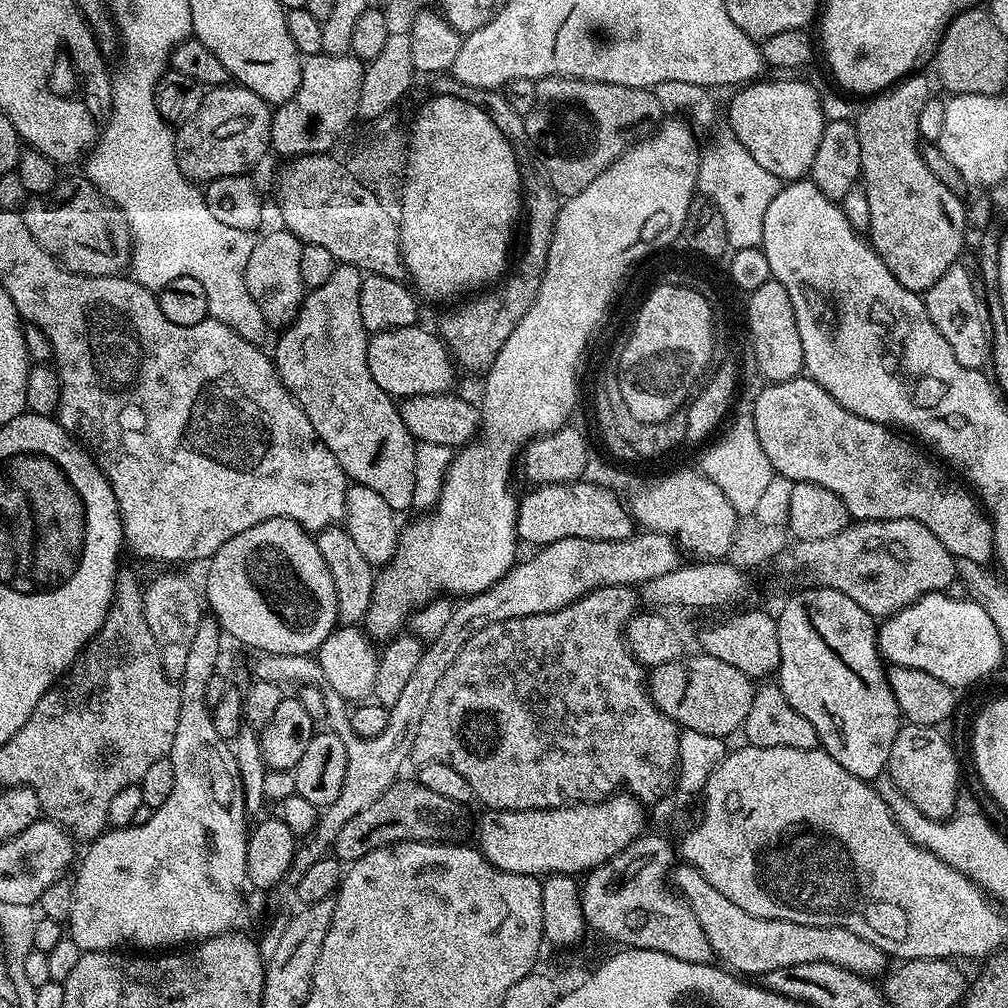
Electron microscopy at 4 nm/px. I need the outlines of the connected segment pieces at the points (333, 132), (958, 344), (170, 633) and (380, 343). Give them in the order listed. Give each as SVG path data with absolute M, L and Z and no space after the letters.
M309 56L301 63L298 90L285 104L275 109L272 118L273 153L295 158L319 156L333 151L340 135L351 126L357 111L359 91L362 88L365 61L355 56Z
M963 263L952 265L934 286L923 293L924 305L928 320L938 326L938 334L950 342L950 350L954 350L954 358L967 368L983 369L992 359L992 323L983 299L978 295L978 284L963 268Z
M172 572L169 576L160 576L143 585L144 613L146 626L150 626L150 634L154 634L154 642L160 651L162 666L166 674L173 678L180 678L185 669L186 658L189 657L190 646L193 645L194 634L202 619L202 596L184 576Z
M420 327L377 332L368 341L366 362L370 378L374 378L374 382L378 382L378 386L382 386L382 390L390 397L439 396L451 389L448 387L458 373L454 357L444 341L435 331L427 332Z

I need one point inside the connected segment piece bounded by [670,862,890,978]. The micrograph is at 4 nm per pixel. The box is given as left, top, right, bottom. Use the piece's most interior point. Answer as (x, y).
(749, 944)

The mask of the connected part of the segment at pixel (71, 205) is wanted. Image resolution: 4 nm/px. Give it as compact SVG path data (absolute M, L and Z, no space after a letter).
M86 178L61 179L46 194L28 196L22 215L38 246L78 276L119 276L132 263L132 235L126 218Z

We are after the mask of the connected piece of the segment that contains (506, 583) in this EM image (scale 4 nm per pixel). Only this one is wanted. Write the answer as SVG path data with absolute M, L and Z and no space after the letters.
M647 530L639 534L627 536L625 540L607 542L592 543L582 538L562 538L553 544L545 544L539 550L533 551L536 553L529 560L521 559L503 580L499 580L485 592L461 599L453 607L450 622L443 627L442 634L425 647L418 666L414 666L414 674L410 674L398 702L394 702L394 706L388 709L388 725L386 730L382 730L382 734L374 738L362 738L354 734L352 721L346 716L326 720L327 731L342 738L342 746L346 746L346 778L342 781L342 791L339 792L338 798L334 798L330 806L323 808L316 827L297 847L296 856L292 859L292 870L286 877L287 883L296 885L300 876L306 874L306 870L310 870L310 866L314 866L314 862L321 860L335 845L338 830L342 830L342 826L346 826L350 818L366 810L366 806L371 806L375 800L382 798L382 794L391 784L397 783L401 775L400 767L403 766L404 760L406 764L409 759L412 743L418 734L418 726L422 726L422 714L426 714L426 706L430 706L430 698L434 698L434 686L438 686L450 662L454 662L462 646L466 646L466 642L470 642L474 634L486 630L486 626L506 622L515 616L533 616L560 610L570 606L578 598L587 596L595 588L619 584L642 586L647 580L670 574L670 570L680 567L682 552L671 536Z

